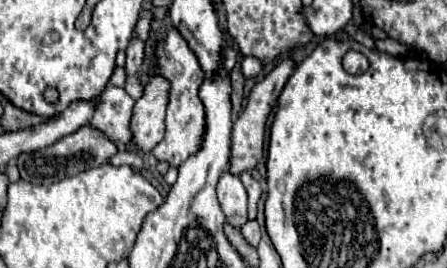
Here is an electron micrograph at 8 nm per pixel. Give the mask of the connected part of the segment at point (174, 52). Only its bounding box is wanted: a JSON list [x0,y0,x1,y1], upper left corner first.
[153,29,205,167]

